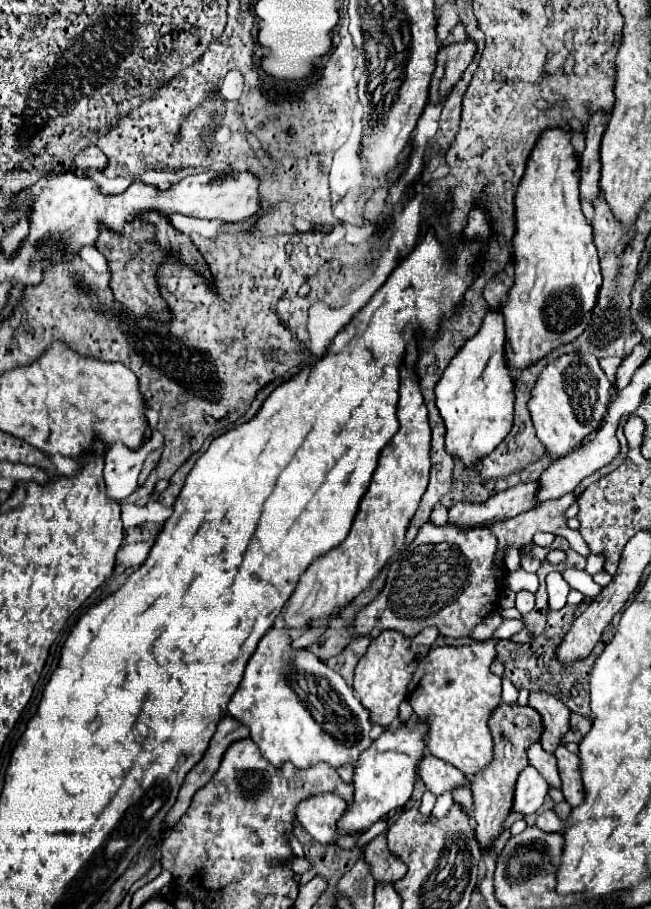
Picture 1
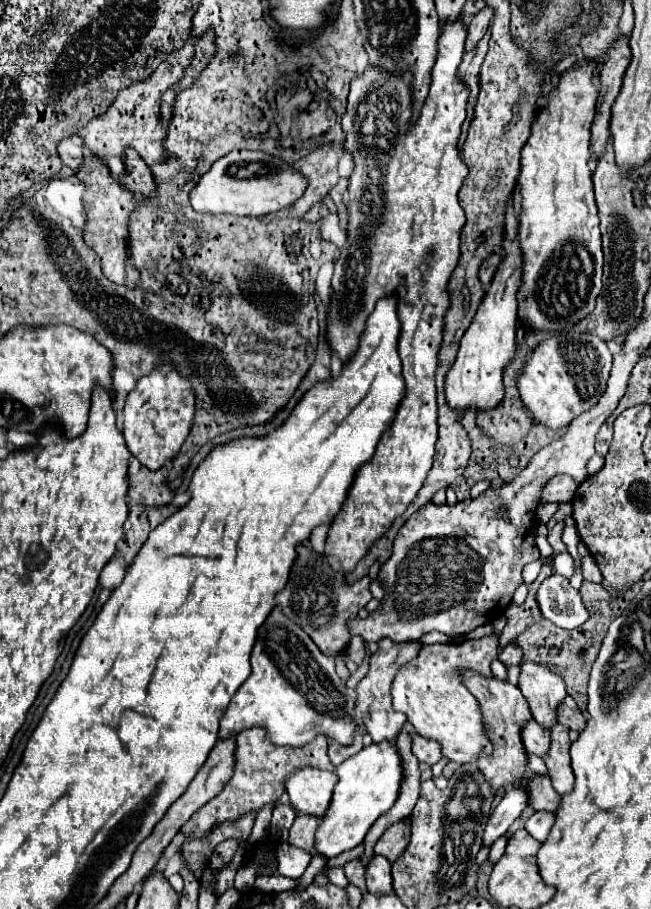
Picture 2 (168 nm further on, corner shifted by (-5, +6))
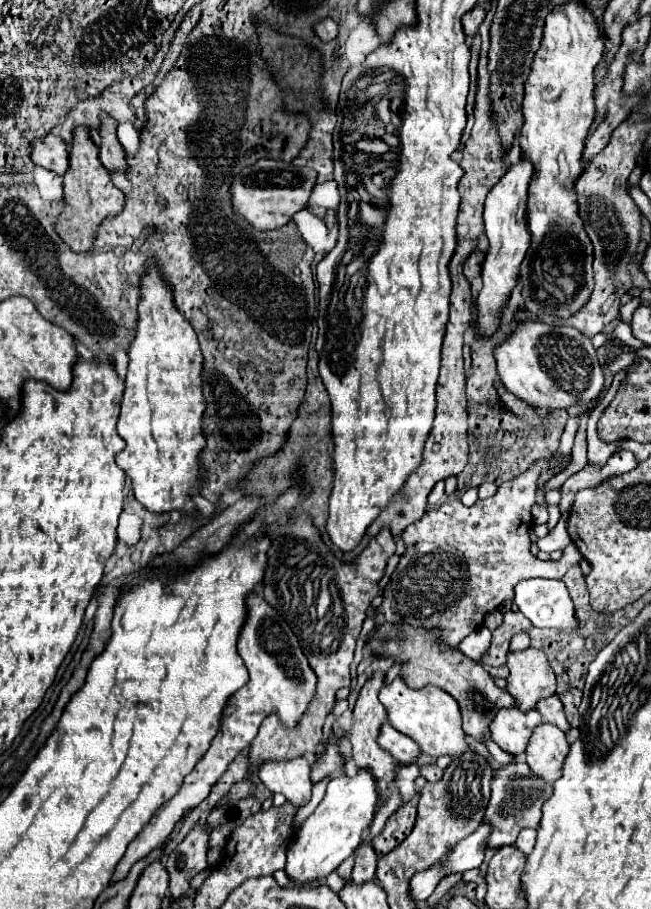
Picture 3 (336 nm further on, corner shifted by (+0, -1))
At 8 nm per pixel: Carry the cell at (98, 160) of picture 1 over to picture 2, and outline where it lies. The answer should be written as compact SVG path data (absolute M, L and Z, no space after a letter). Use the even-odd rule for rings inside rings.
M73 134L65 140L61 140L61 144L57 144L57 152L65 166L77 170L77 158L83 160L83 140Z

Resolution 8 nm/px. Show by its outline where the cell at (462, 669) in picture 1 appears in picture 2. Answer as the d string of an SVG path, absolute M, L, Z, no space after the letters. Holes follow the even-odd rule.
M485 636L481 640L463 642L459 646L449 644L431 644L419 650L419 656L409 664L403 664L391 684L393 706L399 712L407 714L409 724L415 728L417 734L425 738L433 738L441 744L441 752L457 762L473 762L485 750L487 754L493 752L491 742L485 736L479 704L473 694L461 684L459 670L475 670L483 676L491 674L491 662L497 658L497 636Z

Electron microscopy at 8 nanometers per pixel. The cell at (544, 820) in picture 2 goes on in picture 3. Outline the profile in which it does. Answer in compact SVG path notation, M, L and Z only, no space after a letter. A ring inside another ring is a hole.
M524 829L524 831L520 831L520 835L518 835L518 839L516 839L514 845L516 845L522 853L530 855L532 849L534 849L534 843L536 843L536 829Z

